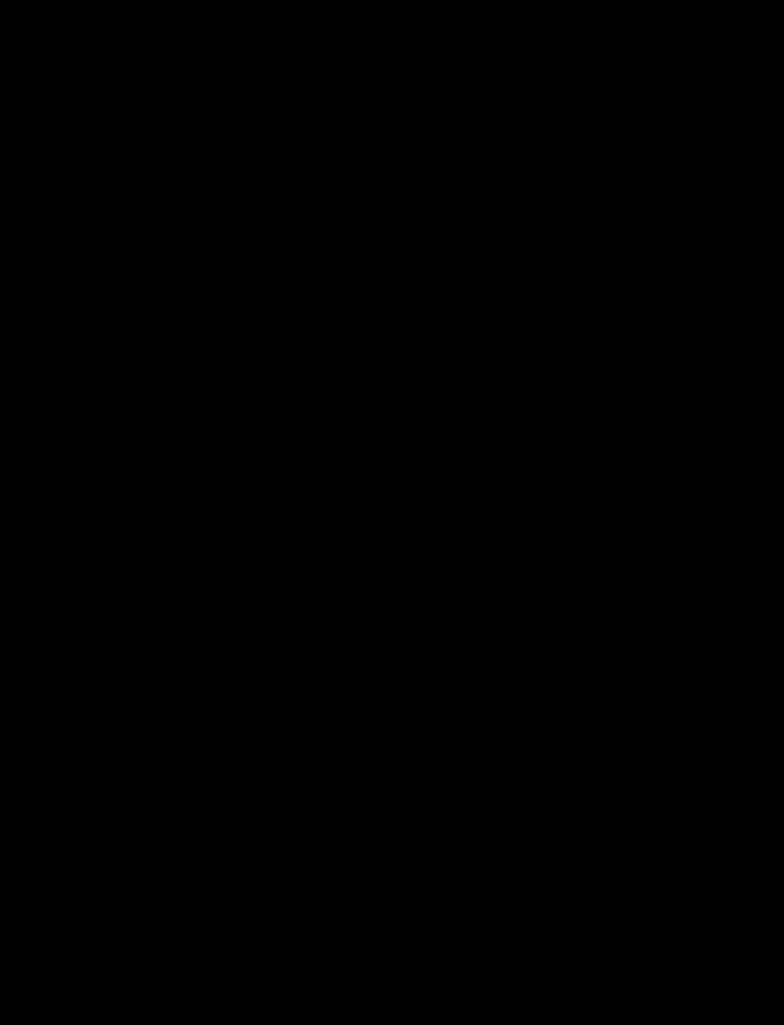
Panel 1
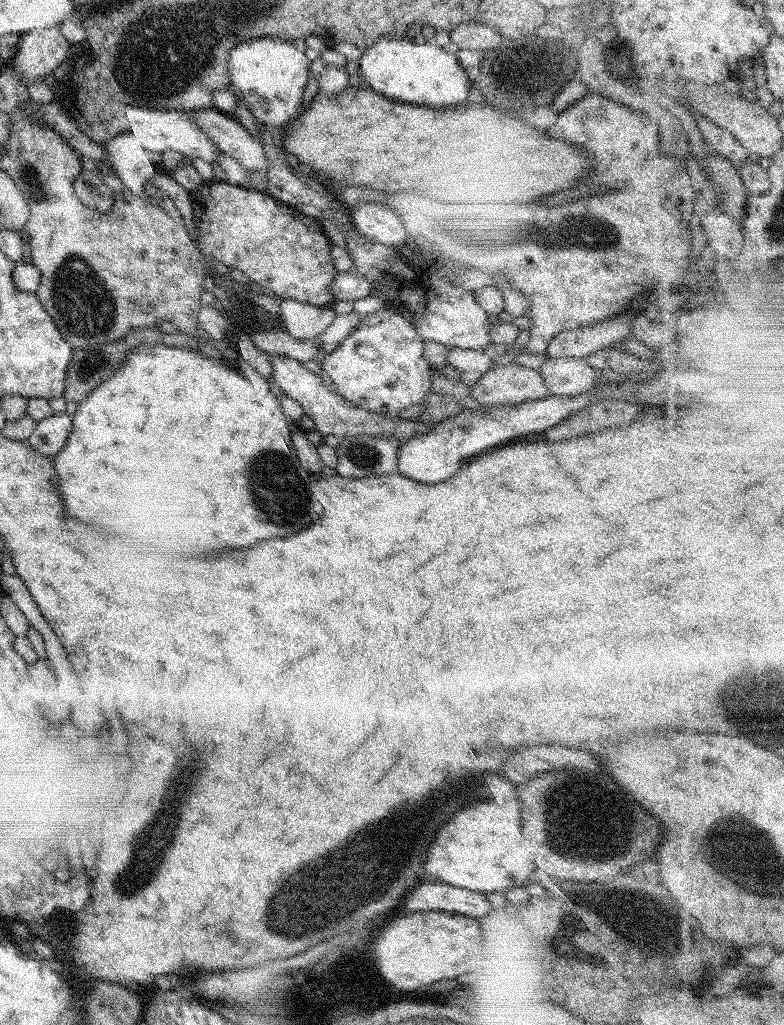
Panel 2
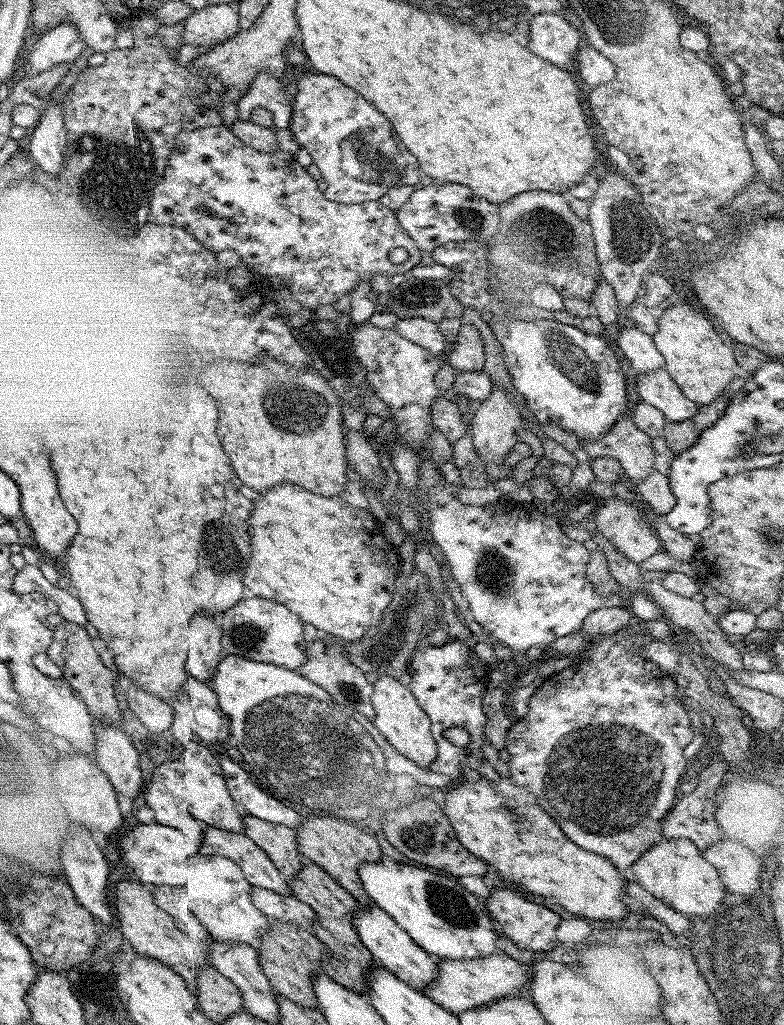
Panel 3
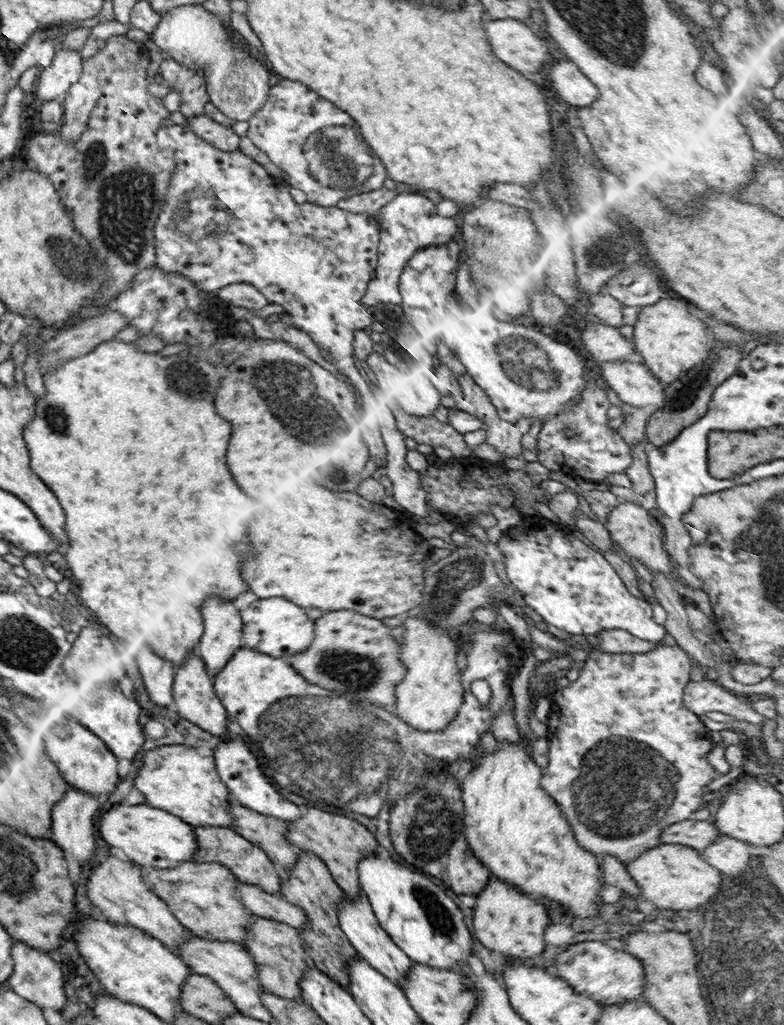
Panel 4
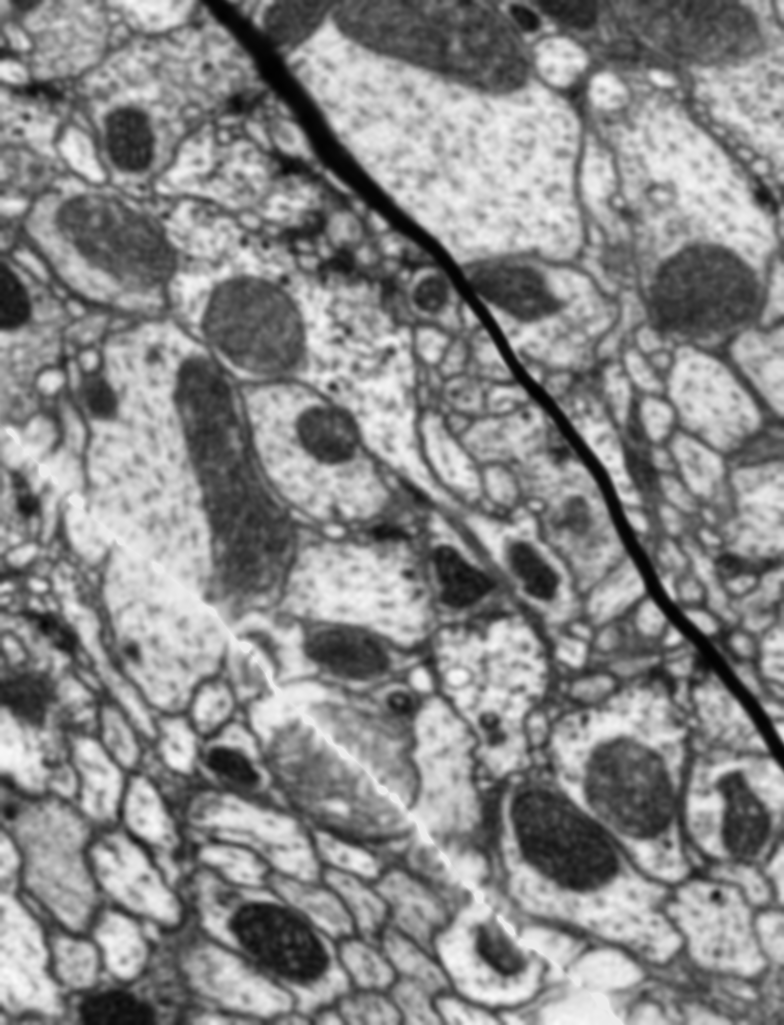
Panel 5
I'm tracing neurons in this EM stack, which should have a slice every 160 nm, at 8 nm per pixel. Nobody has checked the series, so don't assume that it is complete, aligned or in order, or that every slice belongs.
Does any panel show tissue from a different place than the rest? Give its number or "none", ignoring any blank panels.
2

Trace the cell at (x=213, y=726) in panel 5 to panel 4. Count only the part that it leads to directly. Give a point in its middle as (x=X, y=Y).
(x=223, y=637)

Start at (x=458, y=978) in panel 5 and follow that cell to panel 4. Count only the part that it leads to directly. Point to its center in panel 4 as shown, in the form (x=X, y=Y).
(x=413, y=915)

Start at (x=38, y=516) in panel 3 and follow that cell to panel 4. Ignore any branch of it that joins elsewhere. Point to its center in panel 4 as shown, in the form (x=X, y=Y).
(x=9, y=469)

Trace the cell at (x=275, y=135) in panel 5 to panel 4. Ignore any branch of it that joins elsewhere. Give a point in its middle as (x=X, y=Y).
(x=213, y=133)

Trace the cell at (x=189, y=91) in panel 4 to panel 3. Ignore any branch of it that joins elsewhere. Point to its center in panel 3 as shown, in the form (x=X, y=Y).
(x=263, y=50)

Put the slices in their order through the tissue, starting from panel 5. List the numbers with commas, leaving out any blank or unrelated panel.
5, 3, 4

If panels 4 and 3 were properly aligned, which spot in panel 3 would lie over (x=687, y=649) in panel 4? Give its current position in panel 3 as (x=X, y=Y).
(x=663, y=608)

